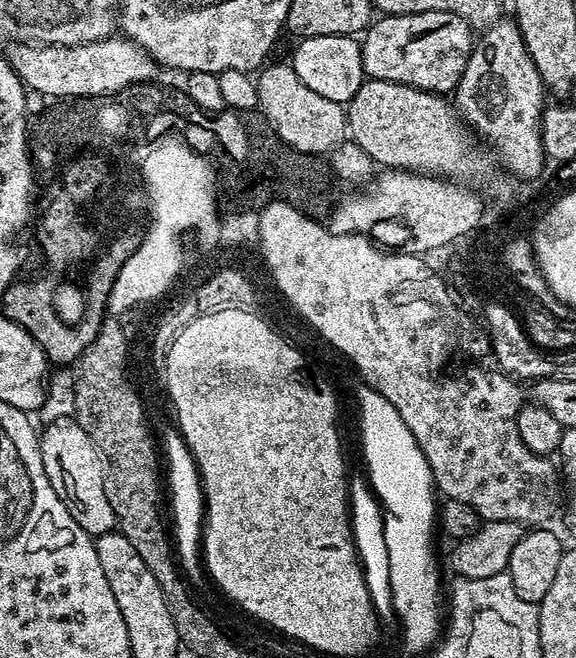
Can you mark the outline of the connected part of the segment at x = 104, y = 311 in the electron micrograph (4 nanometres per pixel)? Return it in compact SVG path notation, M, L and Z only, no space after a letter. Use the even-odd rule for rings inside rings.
M111 262L96 265L88 274L86 286L84 285L85 304L84 317L76 325L71 325L57 313L53 302L53 294L56 293L58 284L50 278L38 280L24 280L20 278L12 282L7 288L12 292L12 317L16 325L31 335L44 352L45 359L54 366L68 366L79 359L86 346L94 342L101 330L102 322L108 315L108 300L110 291L116 288L117 276L121 271L116 269Z

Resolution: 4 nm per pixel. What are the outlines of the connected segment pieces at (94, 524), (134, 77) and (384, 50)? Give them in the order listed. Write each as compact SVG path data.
M68 416L45 423L39 437L46 478L50 478L54 494L58 494L66 510L70 510L70 518L74 518L74 522L78 522L78 526L82 526L82 530L86 530L93 538L113 531L117 527L117 522L114 506L110 506L110 498L106 498L104 485L106 465L94 442L90 442L86 430L82 430L82 426L75 418Z
M111 36L94 43L41 45L18 42L9 56L9 64L27 89L49 99L82 96L107 96L139 82L155 81L160 66L140 44L122 36Z
M427 12L426 14L406 14L405 16L381 15L363 33L360 49L365 77L386 82L398 82L424 92L448 94L456 83L464 77L466 62L474 47L474 29L466 20L453 12Z

